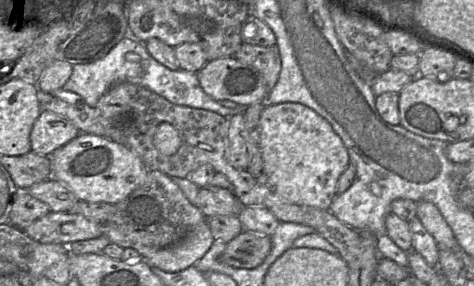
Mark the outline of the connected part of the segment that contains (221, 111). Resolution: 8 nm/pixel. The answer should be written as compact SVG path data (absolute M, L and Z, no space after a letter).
M130 38L122 39L108 54L94 62L74 65L71 77L62 89L78 94L86 104L95 108L100 98L111 87L125 82L142 86L175 105L212 111L225 118L243 113L247 108L240 105L234 109L223 107L218 101L212 99L204 92L199 83L197 73L182 69L168 69L150 55L145 43L137 42Z

